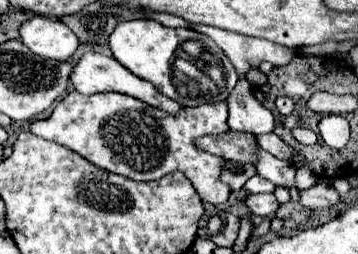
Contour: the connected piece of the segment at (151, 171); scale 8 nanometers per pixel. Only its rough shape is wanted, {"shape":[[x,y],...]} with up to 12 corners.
{"shape":[[72,90],[30,132],[102,170],[178,170],[202,202],[230,194],[196,140],[228,104],[174,116],[126,94]]}

